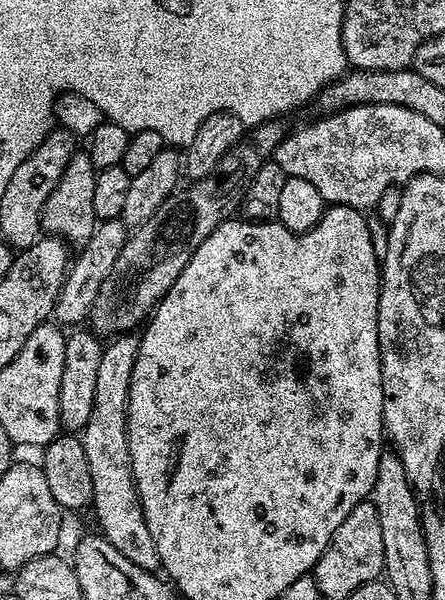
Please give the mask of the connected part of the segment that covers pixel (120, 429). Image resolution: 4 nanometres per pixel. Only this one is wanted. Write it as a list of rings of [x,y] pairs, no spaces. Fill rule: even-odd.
[[[122,335],[112,338],[104,346],[99,359],[99,376],[95,378],[95,403],[91,407],[91,419],[80,430],[79,436],[83,451],[87,451],[87,467],[91,467],[91,513],[97,516],[97,525],[101,528],[98,529],[100,536],[107,538],[111,547],[115,547],[115,551],[123,555],[123,559],[131,559],[135,567],[156,574],[161,560],[157,554],[155,539],[151,539],[147,519],[141,510],[129,454],[129,384],[138,344],[136,336]]]

